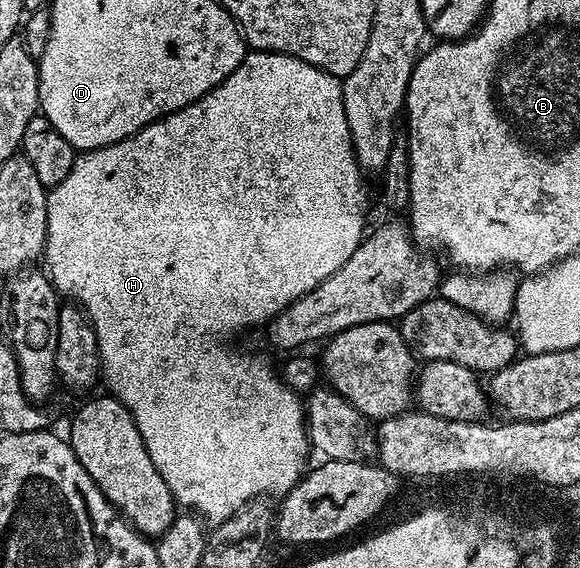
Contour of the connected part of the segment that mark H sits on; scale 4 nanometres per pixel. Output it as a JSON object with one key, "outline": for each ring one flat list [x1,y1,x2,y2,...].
{"outline":[[253,50,246,53,245,59,241,62,239,68,235,68,235,72,231,72,231,76,227,76,227,80,223,80,215,88,211,88,211,92,207,92,199,100,195,100,189,106,185,106,182,110,176,110,175,113,169,114,166,118,161,118,157,122,147,124,139,132,135,132,129,138,119,140,110,146,100,146,98,150,86,150,80,156,74,157,73,167,67,176,67,180,63,180,58,186,52,187,46,193,47,200,47,232,45,233,45,252,44,257,49,258,49,268,47,274,52,281,54,289,58,295,64,296,66,299,72,300,76,305,80,306,85,314,91,320,91,324,95,328,95,336,99,344,99,352,101,353,101,368,103,371,104,385,109,385,108,393,114,398,118,398,123,405,131,412,131,416,135,420,135,424,139,428,139,432,143,436,143,444,147,448,147,452,151,456,151,464,155,464,155,468,159,468,159,476,163,476,163,480,167,484,167,488,171,488,174,499,182,507,188,508,194,515,200,516,207,520,210,518,213,524,228,520,233,514,239,512,244,505,252,501,253,498,262,496,284,496,288,494,291,487,296,482,301,481,306,473,305,457,311,454,309,445,309,433,305,430,305,407,303,398,292,387,285,382,284,377,280,373,273,371,273,366,269,362,264,362,261,358,221,358,221,346,217,343,217,337,220,334,233,334,236,330,245,330,248,326,257,326,268,324,273,321,274,316,279,312,283,312,295,300,299,300,307,292,311,292,323,280,327,280,327,276,331,276,335,272,339,272,339,268,343,268,343,264,347,264,347,260,351,260,351,252,355,252,355,248,359,248,363,239,366,237,365,230,365,213,369,210,369,194,365,191,365,178,363,169,357,162,356,152,353,150,352,134,348,130,347,112,343,108,343,82,342,79,329,74,325,70,321,70,317,66,307,64,303,60,299,60,290,54,277,54,273,50]]}

